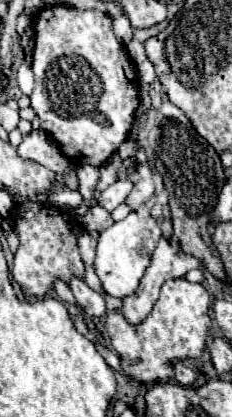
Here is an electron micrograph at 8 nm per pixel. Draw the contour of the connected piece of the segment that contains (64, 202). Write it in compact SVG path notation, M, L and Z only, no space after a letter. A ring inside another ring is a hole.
M63 190L63 192L53 192L49 194L49 202L57 208L77 208L83 204L83 196L77 190Z

